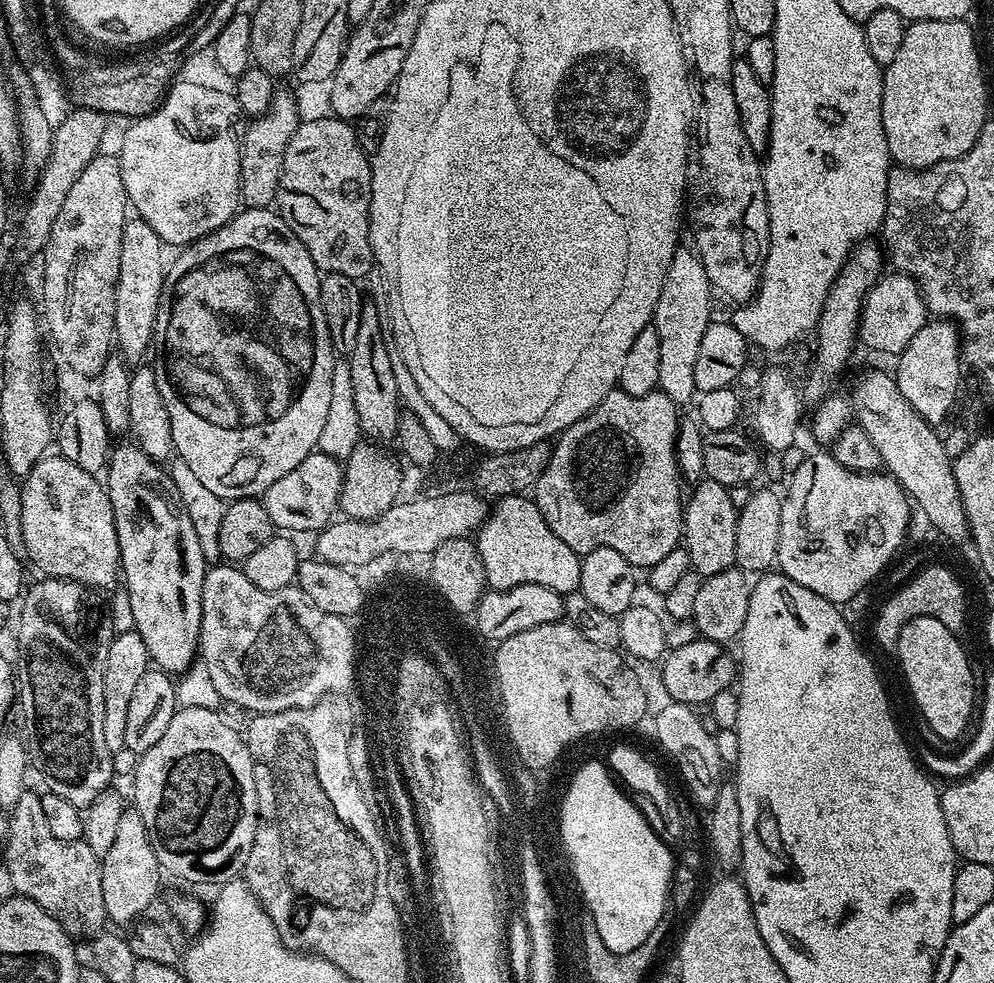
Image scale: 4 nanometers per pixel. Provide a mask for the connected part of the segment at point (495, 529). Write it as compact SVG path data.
M527 495L501 496L491 505L488 518L480 525L474 536L478 554L482 558L484 578L489 589L498 592L509 592L518 586L550 586L550 590L561 594L577 591L580 587L581 553L570 550L550 526L546 526L546 518L538 510L535 499Z

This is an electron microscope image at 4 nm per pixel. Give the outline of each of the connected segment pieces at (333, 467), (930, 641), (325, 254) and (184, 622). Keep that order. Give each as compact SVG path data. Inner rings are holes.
M319 450L310 453L301 464L294 466L294 470L290 470L290 474L278 478L274 486L264 491L262 503L266 514L270 514L273 529L283 530L288 534L315 534L320 529L327 528L338 512L340 492L344 488L344 474L341 461L335 460L333 456Z
M914 618L902 626L902 634L896 643L895 659L900 659L900 668L904 671L904 680L912 691L912 700L920 711L922 719L928 723L928 728L940 740L956 740L974 720L978 708L978 680L972 677L972 664L960 645L961 637L951 632L938 618Z
M330 115L318 121L301 122L286 146L280 171L280 189L276 191L275 207L290 230L298 234L302 246L310 250L317 269L321 273L333 272L357 282L363 281L374 265L368 215L372 197L372 166L369 153L362 150L356 137L356 129L347 120Z
M120 442L117 444L120 444L111 449L110 455L108 457L108 463L106 465L107 472L106 477L108 476L108 480L106 479L106 487L108 489L108 497L110 498L110 506L114 510L114 522L116 523L116 533L118 534L118 550L120 551L120 571L122 573L122 584L125 584L126 587L128 587L128 612L130 615L132 615L132 624L131 627L136 631L138 634L142 634L142 642L146 642L146 650L148 651L148 658L149 661L159 671L161 672L167 672L169 674L182 674L187 670L187 668L192 667L194 661L197 659L198 656L198 649L200 646L200 627L202 626L202 582L204 581L204 574L206 571L206 561L204 559L204 555L202 554L202 546L198 542L198 534L194 534L194 522L190 522L190 518L187 514L184 513L184 506L180 503L179 499L174 495L173 487L172 487L172 477L169 475L167 471L164 472L159 463L157 461L152 460L149 458L149 456L146 455L146 453L140 449L139 444L135 442L127 442L128 444L122 444L126 442Z

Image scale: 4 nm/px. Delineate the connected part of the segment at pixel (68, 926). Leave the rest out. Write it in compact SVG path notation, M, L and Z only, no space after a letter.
M32 790L18 798L9 816L4 868L12 883L11 891L38 902L73 938L91 938L105 931L101 857L87 851L83 839L62 842L62 838L54 838L50 826L46 826L40 796Z

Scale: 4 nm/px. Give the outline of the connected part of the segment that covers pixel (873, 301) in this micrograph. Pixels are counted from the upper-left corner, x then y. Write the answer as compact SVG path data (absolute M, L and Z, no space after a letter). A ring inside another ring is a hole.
M895 270L885 271L865 294L860 314L859 343L864 343L872 352L885 352L889 358L895 358L902 350L906 350L906 346L910 346L910 338L922 330L929 316L924 295L914 277Z

